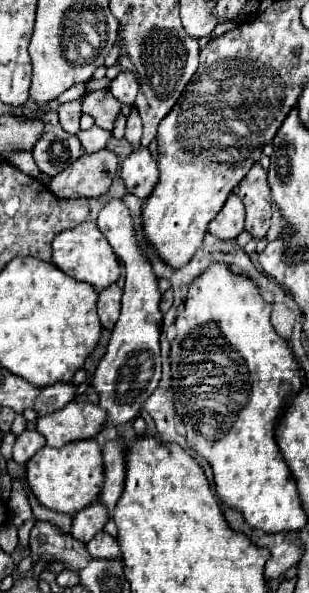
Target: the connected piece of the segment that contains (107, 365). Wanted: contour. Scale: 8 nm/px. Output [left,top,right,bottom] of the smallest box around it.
[93,199,163,425]

